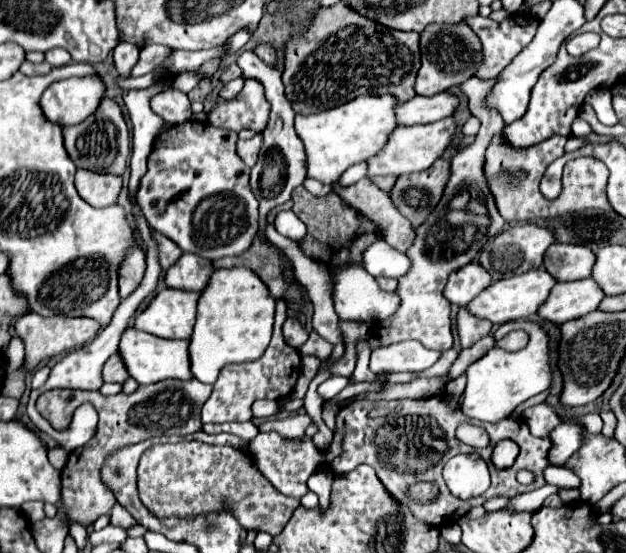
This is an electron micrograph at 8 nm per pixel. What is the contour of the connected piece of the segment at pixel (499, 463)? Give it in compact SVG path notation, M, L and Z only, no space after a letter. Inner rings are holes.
M505 439L503 443L497 443L497 447L493 449L491 461L493 461L493 465L499 467L499 469L511 467L513 461L515 461L515 457L517 457L517 453L519 453L517 443L511 443L511 439Z

